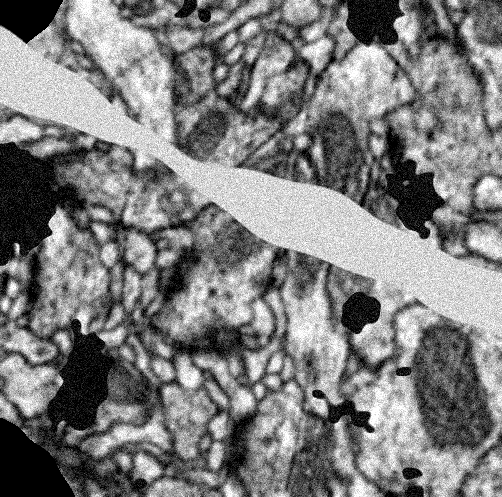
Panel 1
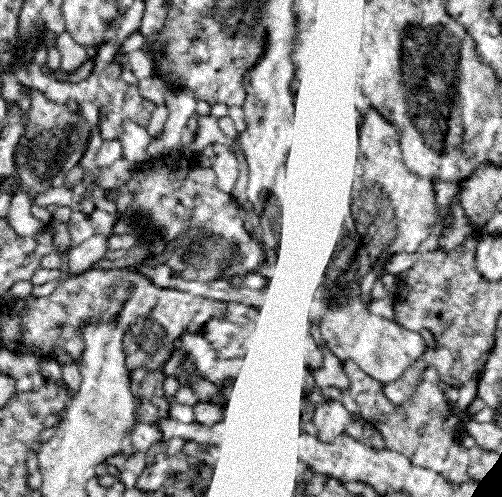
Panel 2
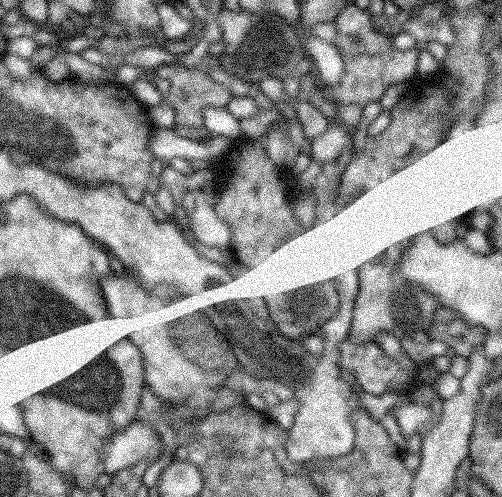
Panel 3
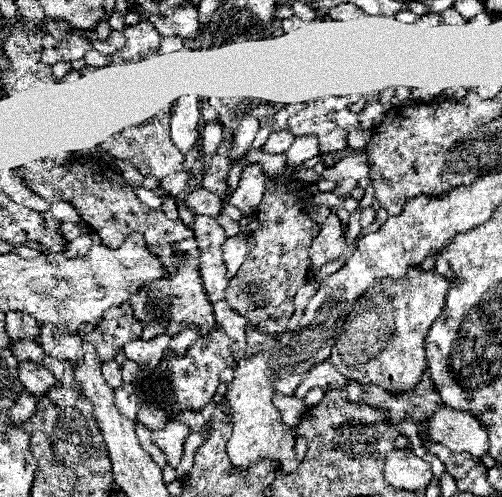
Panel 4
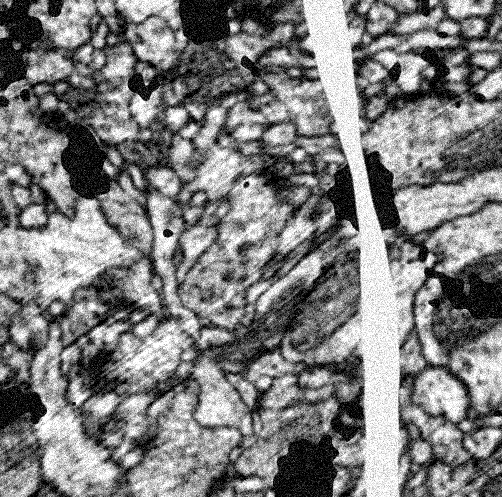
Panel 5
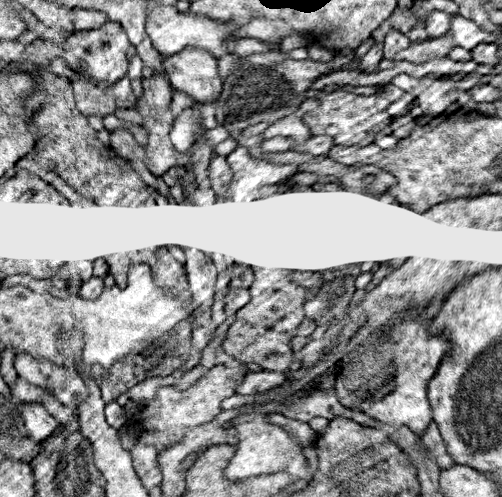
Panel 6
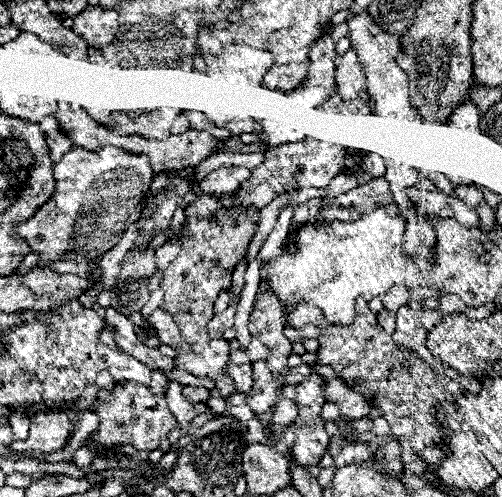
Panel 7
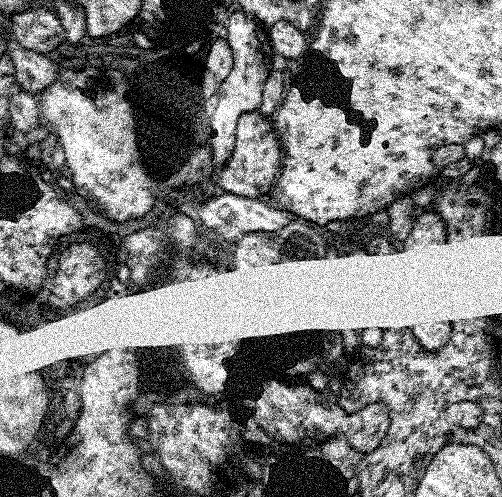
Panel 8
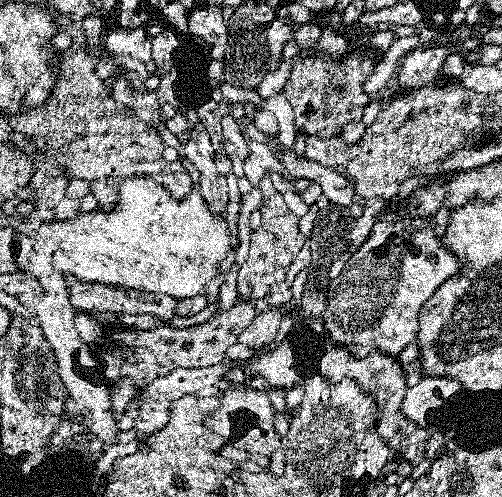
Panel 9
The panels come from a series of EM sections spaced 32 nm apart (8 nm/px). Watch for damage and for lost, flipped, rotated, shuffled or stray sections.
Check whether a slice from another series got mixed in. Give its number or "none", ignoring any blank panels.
8

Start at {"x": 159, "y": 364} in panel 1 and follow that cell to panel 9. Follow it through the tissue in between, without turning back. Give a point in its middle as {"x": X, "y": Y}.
{"x": 265, "y": 122}

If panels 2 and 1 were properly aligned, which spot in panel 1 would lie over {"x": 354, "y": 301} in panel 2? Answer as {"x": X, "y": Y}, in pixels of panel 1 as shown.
{"x": 353, "y": 126}

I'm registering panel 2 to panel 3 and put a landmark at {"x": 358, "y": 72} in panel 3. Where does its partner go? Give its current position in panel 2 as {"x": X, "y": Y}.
{"x": 17, "y": 253}

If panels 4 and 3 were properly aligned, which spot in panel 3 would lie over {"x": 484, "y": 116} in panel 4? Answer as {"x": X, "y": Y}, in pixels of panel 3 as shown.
{"x": 28, "y": 100}

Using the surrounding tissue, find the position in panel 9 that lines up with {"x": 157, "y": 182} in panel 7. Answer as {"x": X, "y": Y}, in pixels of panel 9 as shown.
{"x": 317, "y": 317}

